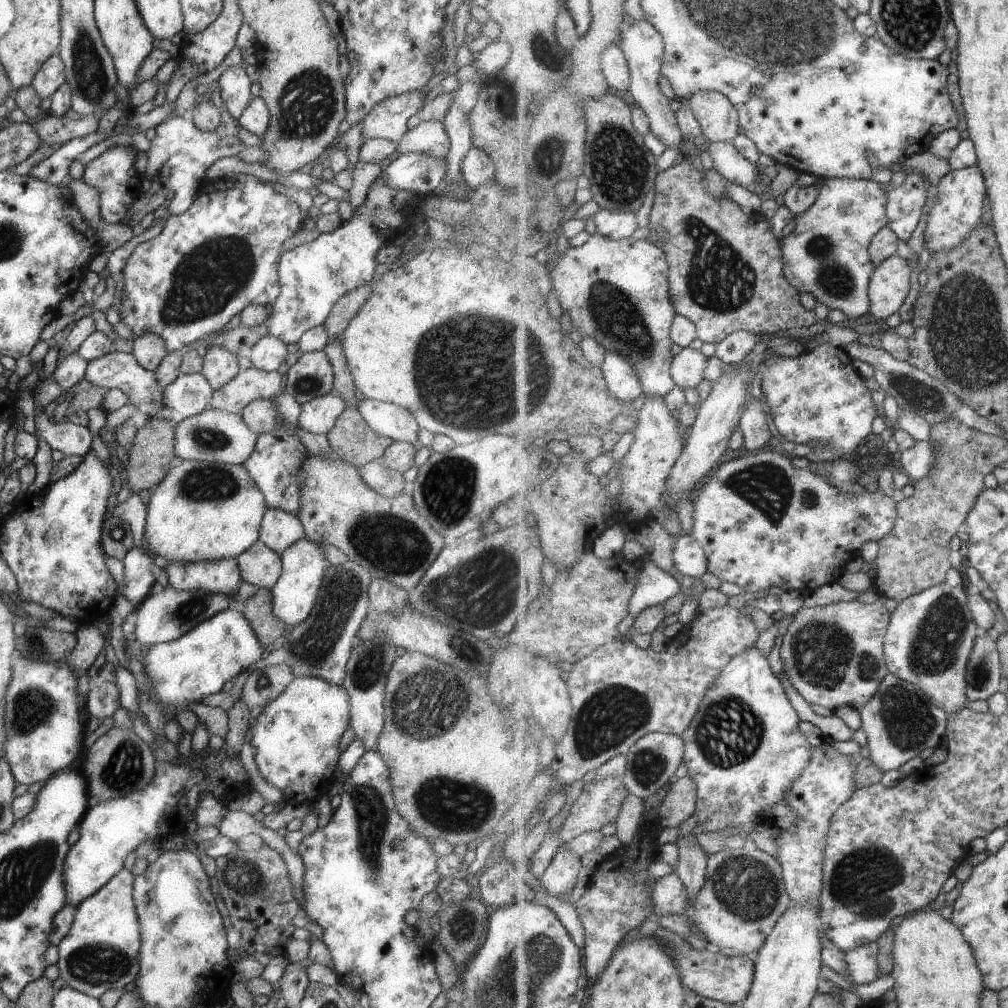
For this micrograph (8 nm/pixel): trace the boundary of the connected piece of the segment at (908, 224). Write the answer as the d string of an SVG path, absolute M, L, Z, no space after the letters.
M906 171L903 183L897 188L887 191L888 228L902 241L911 240L917 230L921 216L925 214L927 188L923 182L923 174Z

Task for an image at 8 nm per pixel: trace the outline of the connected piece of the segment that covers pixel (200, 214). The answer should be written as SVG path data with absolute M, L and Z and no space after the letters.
M237 174L234 177L223 178L213 181L205 181L200 188L200 193L196 196L193 203L181 214L170 215L163 229L155 238L140 242L135 246L134 252L131 252L129 258L125 262L125 266L119 273L118 281L120 284L121 300L115 300L113 307L119 314L119 320L131 332L132 337L139 337L145 334L155 334L161 342L166 353L171 353L181 349L183 346L192 346L193 342L205 335L209 335L217 330L221 330L237 313L249 304L256 303L269 307L275 301L279 294L279 284L277 284L277 260L281 255L283 241L289 239L289 236L297 230L297 226L302 220L301 210L299 206L289 200L287 196L279 194L269 184L263 184L253 175Z

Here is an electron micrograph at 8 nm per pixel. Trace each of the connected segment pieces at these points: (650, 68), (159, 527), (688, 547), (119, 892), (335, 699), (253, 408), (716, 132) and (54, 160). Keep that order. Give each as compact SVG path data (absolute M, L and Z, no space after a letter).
M634 20L631 26L624 26L618 46L623 50L627 64L629 64L629 92L635 100L635 103L637 103L637 106L641 106L643 112L649 116L651 130L669 148L681 147L685 139L678 126L676 114L671 110L669 100L661 93L659 85L664 56L666 55L666 45L664 44L664 38L661 32L651 22Z
M182 460L181 464L169 468L145 501L143 537L148 544L148 552L165 558L167 562L203 562L237 557L257 541L260 522L266 510L263 494L257 490L243 465L193 460Z
M691 535L680 536L674 548L673 559L678 571L687 577L697 578L708 572L705 552Z
M121 868L109 882L101 886L91 897L76 906L75 914L67 934L61 938L57 949L59 958L55 962L59 978L64 987L97 999L110 989L121 989L137 976L137 950L139 950L139 926L131 900L133 876L126 868Z
M317 676L294 677L281 694L267 703L262 710L263 712L249 726L249 745L255 749L253 761L259 776L281 792L282 800L287 805L305 806L319 800L326 795L334 782L332 775L340 756L338 743L349 722L345 690L342 686L333 686Z
M273 397L267 400L257 400L249 402L239 413L243 422L253 433L262 434L273 430L275 426L279 426L281 422L277 420L277 412L273 408Z
M703 90L688 100L694 118L710 142L730 142L740 133L737 108L723 94Z
M93 132L87 136L73 138L65 144L61 144L50 156L45 160L33 166L27 176L43 180L51 186L61 186L65 178L68 177L68 170L71 162L78 158L87 148L104 140L107 134L97 134Z

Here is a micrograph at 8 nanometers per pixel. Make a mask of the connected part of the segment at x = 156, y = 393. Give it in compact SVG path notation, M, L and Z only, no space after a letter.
M114 350L101 356L101 358L95 358L86 365L84 374L91 385L97 386L97 388L114 388L121 390L127 394L127 403L135 408L136 415L146 415L148 418L160 418L167 419L173 418L172 413L163 404L163 389L159 388L159 382L155 379L154 371L147 371L141 368L132 354L124 354L116 352Z

